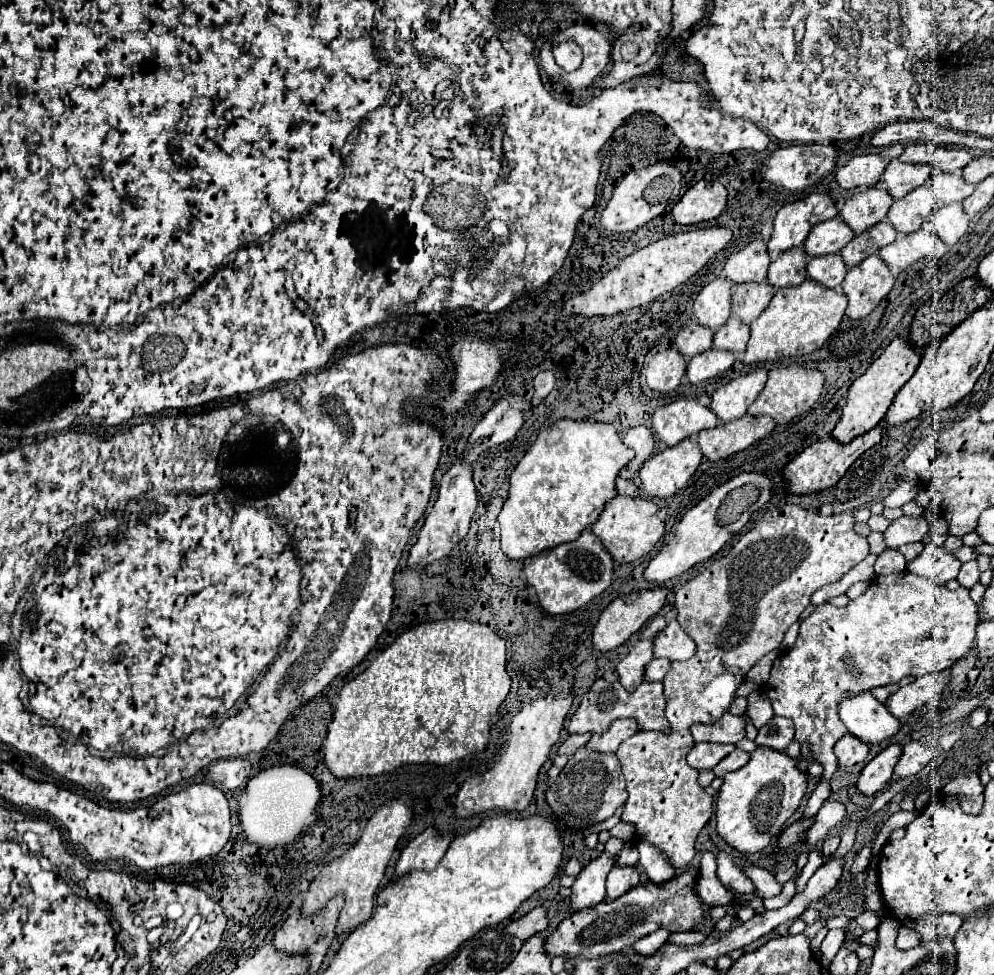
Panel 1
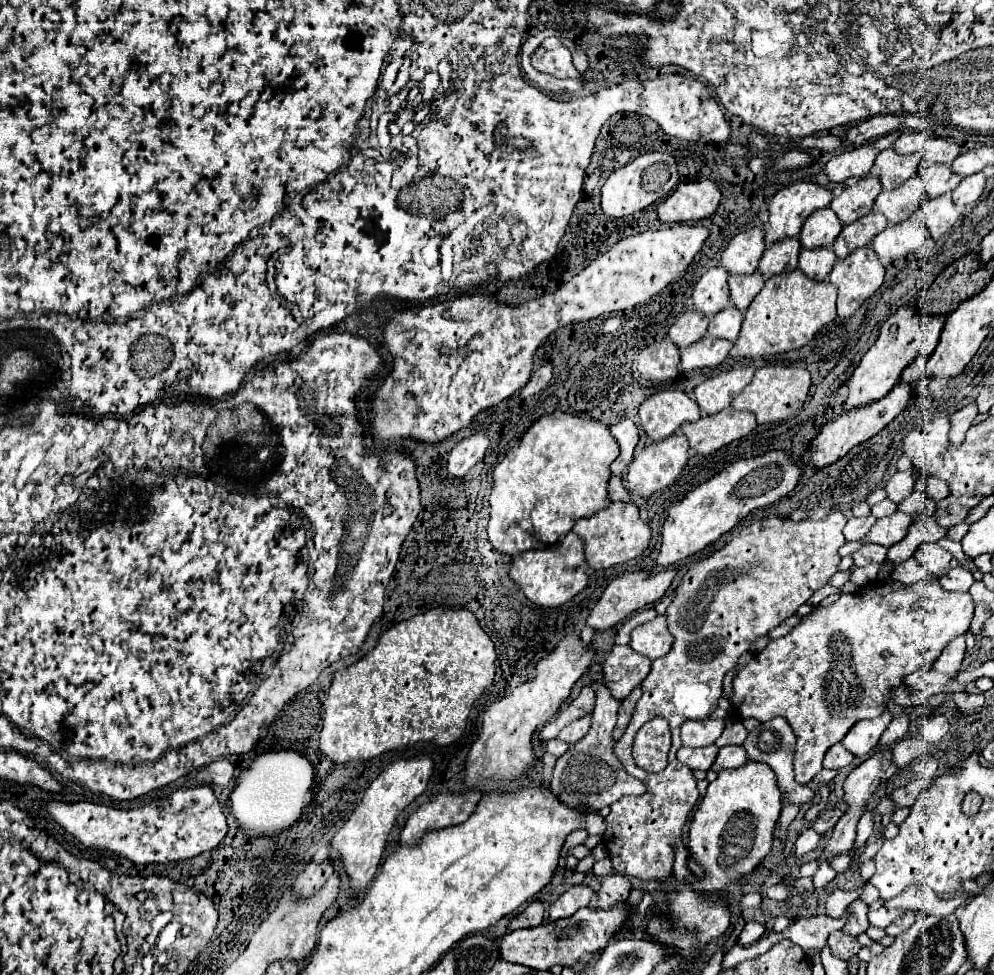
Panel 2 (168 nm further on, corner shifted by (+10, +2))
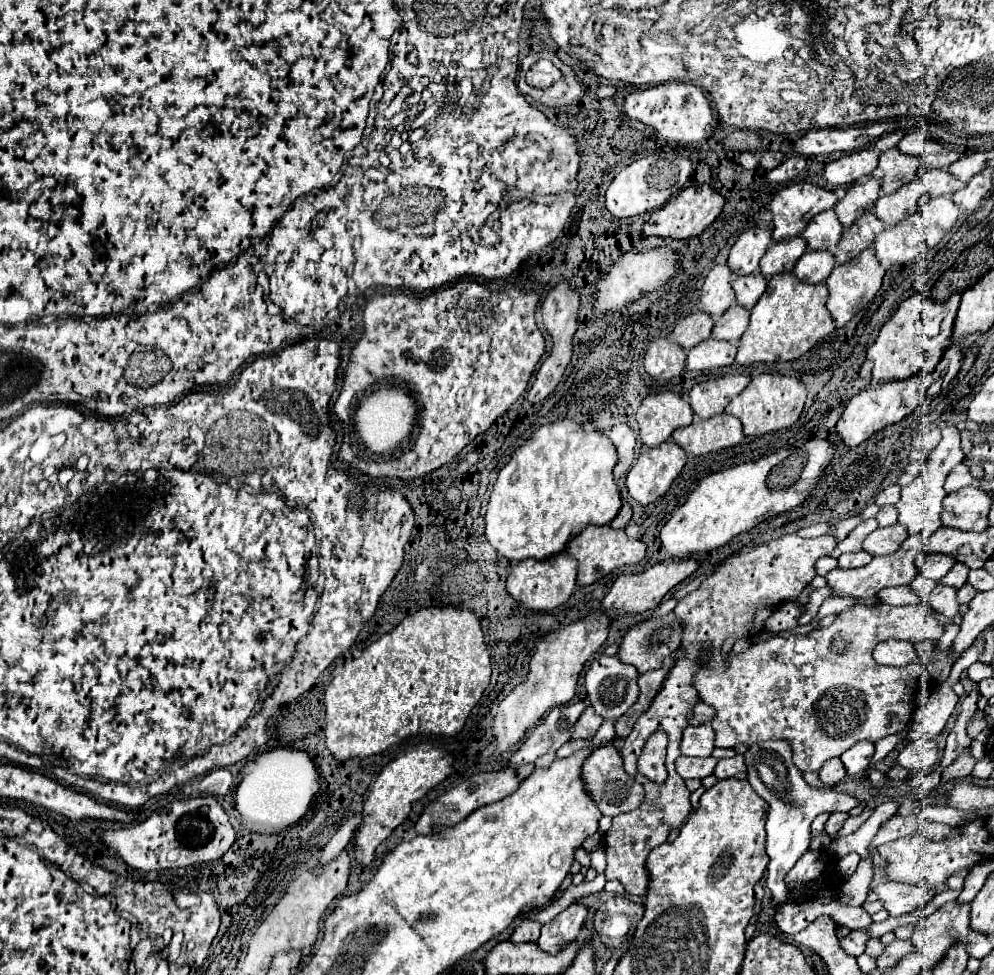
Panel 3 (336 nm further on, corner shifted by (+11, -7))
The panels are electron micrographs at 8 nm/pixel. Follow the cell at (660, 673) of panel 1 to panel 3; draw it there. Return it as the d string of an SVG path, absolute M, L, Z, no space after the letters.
M601 654L599 658L595 658L585 674L585 690L593 710L605 720L615 720L623 716L629 710L629 706L637 702L637 696L639 696L637 678L639 678L637 670L633 670L633 666L629 664L623 664L617 656Z

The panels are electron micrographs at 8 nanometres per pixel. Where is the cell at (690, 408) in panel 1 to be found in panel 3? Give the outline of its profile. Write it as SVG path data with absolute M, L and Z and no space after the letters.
M655 392L643 400L635 414L639 436L645 446L659 446L671 438L677 428L693 422L693 410L687 400L675 392Z

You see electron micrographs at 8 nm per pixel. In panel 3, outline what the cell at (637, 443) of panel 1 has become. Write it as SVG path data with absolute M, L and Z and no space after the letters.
M617 424L611 428L609 432L609 440L615 444L617 448L617 454L619 454L619 462L615 466L615 478L621 478L633 464L633 458L635 458L635 434L633 430L627 426L627 424Z

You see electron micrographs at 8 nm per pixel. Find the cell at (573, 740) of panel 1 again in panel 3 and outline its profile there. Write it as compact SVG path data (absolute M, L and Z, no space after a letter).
M587 706L585 712L581 714L581 718L577 720L571 738L573 738L573 740L577 740L577 738L589 740L589 738L593 738L593 736L597 734L597 730L599 730L601 724L603 724L603 718L601 718L599 714L595 714L595 710L593 710L591 706Z

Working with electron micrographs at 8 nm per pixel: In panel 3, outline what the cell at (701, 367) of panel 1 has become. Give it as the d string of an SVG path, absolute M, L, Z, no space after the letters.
M705 340L687 352L687 370L713 370L731 366L737 348L723 340Z

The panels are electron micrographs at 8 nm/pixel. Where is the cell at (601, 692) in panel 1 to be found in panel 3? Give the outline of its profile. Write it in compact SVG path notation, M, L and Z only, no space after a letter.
M579 700L569 706L555 708L547 714L547 718L527 736L525 744L509 758L511 764L529 764L535 762L541 754L557 752L573 732L573 724L583 714L585 702Z

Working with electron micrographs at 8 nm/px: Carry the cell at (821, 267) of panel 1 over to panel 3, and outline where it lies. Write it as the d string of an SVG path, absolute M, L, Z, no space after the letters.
M805 252L795 264L795 276L807 284L821 284L829 278L835 266L831 252Z

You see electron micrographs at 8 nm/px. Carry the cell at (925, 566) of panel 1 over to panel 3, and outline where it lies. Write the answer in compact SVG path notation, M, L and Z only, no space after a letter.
M919 554L917 558L917 566L919 566L919 572L929 578L929 580L935 580L939 582L953 566L953 558L949 558L949 554Z

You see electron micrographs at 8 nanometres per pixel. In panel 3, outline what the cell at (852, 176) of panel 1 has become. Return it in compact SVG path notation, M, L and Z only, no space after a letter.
M873 148L847 154L825 166L825 180L835 186L853 184L861 176L869 176L877 168L877 160L879 160L879 152Z

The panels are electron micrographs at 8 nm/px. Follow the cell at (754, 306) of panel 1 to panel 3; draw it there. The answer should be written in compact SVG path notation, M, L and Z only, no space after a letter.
M749 274L749 276L737 276L731 282L731 286L737 294L737 304L751 310L761 298L761 294L765 292L767 280L761 274Z

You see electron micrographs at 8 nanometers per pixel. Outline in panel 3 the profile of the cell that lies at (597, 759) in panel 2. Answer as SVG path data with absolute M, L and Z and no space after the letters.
M613 742L605 744L605 746L601 746L589 754L589 758L581 766L581 776L585 782L585 790L591 796L591 800L595 802L595 806L601 806L601 802L603 802L603 814L605 816L617 816L623 812L631 812L643 802L643 794L645 794L643 786L637 784L623 770L623 760L621 760L617 748L613 746Z

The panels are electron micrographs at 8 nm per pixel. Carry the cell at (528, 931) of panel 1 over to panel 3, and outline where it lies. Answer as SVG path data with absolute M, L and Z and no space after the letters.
M523 920L511 934L511 940L513 942L537 942L539 930L541 930L541 924L537 924L535 920Z

